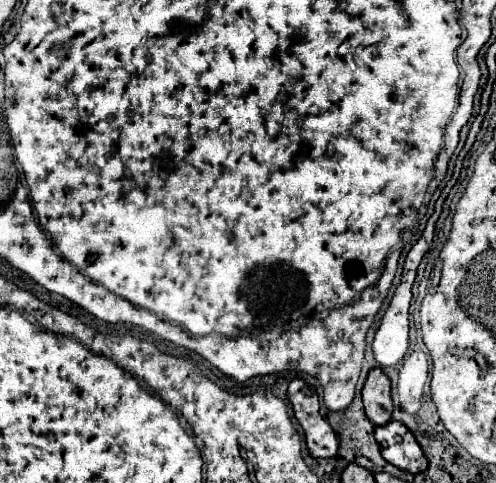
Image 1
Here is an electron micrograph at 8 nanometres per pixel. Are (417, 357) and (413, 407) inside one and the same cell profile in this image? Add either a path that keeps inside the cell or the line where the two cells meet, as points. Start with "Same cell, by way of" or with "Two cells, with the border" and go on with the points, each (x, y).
Same cell, by way of (405, 397)

